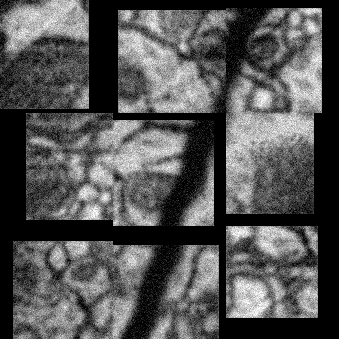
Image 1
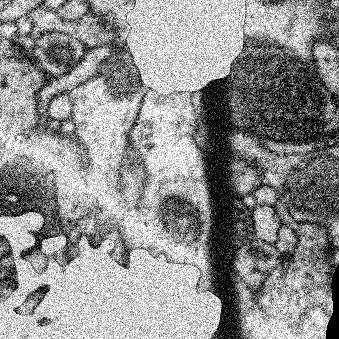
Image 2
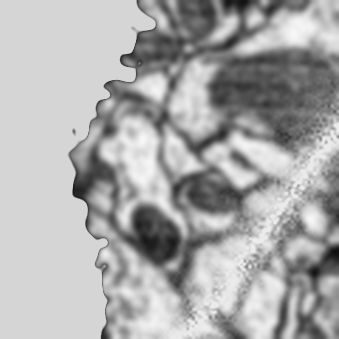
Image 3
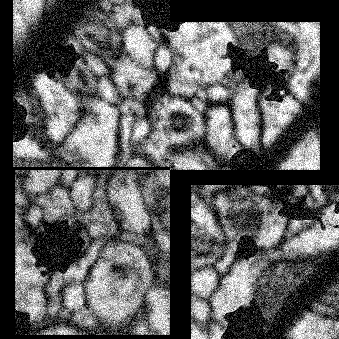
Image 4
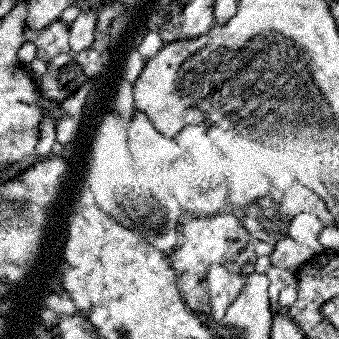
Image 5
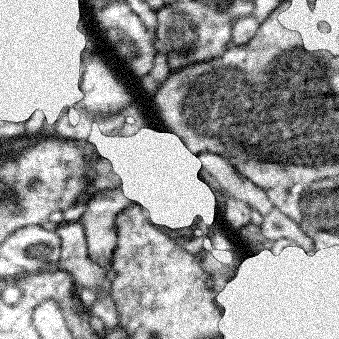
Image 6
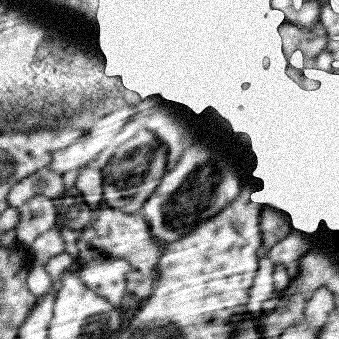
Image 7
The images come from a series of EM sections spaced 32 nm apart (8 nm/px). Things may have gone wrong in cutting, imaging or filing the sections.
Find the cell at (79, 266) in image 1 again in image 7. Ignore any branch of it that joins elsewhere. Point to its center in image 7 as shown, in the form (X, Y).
(45, 245)

